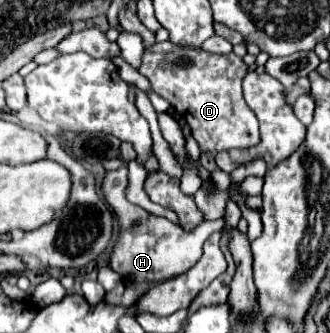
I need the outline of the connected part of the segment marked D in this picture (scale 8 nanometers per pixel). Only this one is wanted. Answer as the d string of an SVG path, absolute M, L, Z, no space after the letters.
M164 41L144 51L140 73L146 75L154 91L186 119L202 151L218 153L258 145L258 119L250 113L242 97L242 77L246 77L248 65L234 53L216 55L198 47L180 47Z

